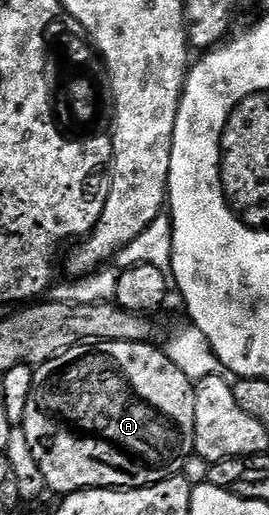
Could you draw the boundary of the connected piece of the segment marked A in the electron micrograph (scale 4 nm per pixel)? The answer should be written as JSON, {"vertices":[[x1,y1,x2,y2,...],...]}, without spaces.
{"vertices":[[94,341,89,345,79,345,49,359,47,363,40,363,34,367,34,380,28,397,28,405,24,409,24,421,21,427,28,441,28,448,36,459,36,464,44,475,47,488,55,491,58,497,65,497,77,491,89,491,91,487,151,487,177,475,183,470,183,463,194,450,194,422,196,421,195,384,191,382,167,357,161,346,153,347,150,341,129,343,128,341]]}

